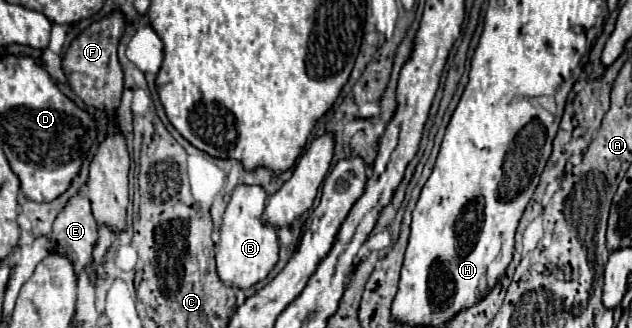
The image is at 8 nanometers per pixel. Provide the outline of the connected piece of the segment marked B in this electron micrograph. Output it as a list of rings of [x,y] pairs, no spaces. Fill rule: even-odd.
[[[238,185],[226,207],[224,221],[220,227],[220,245],[216,249],[216,271],[218,277],[234,289],[248,289],[258,281],[264,281],[278,261],[278,237],[276,229],[262,225],[260,217],[266,203],[266,191],[258,185]]]

